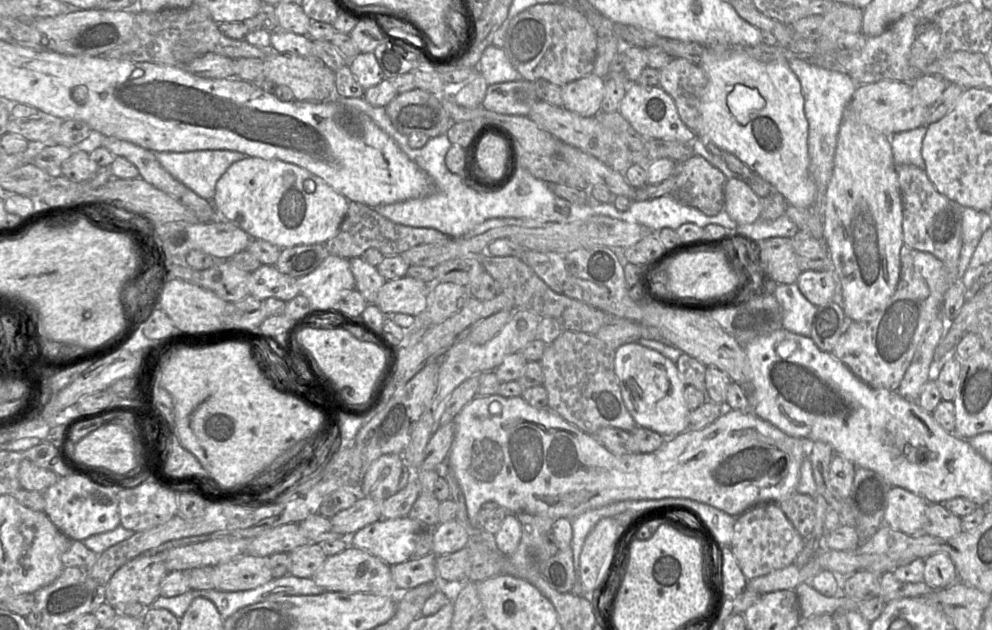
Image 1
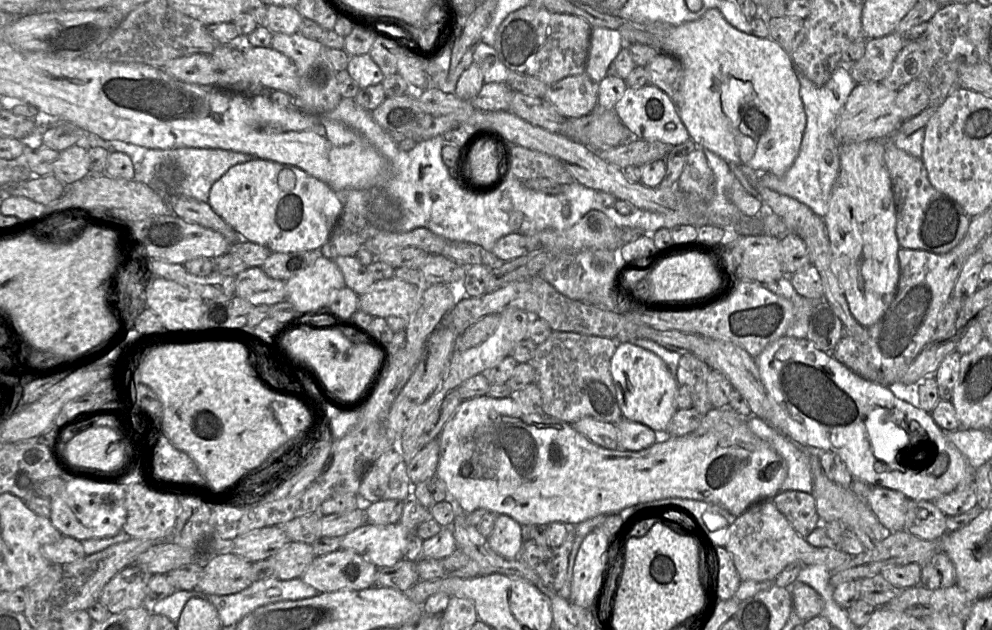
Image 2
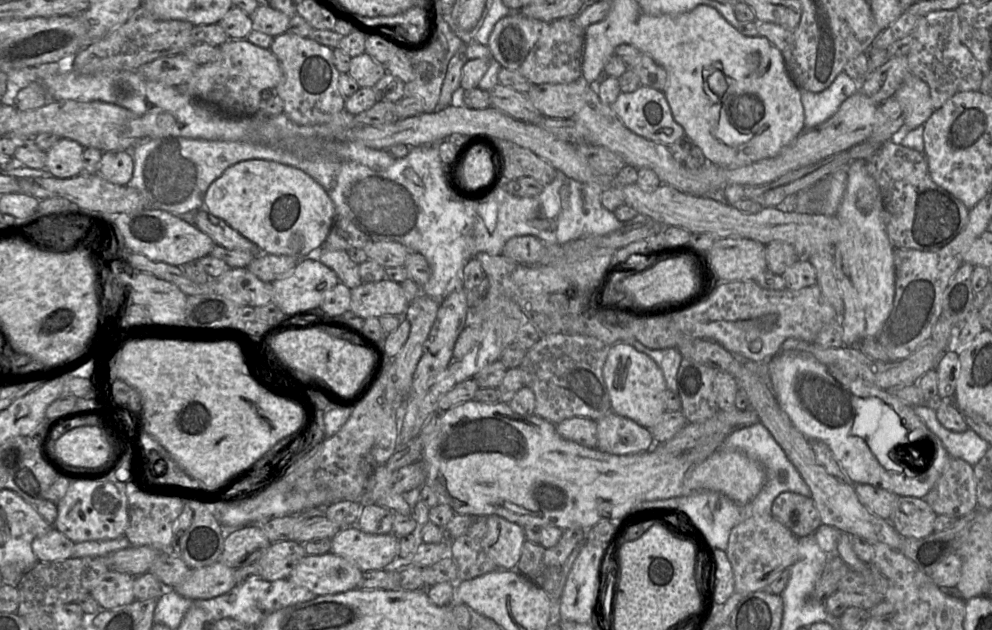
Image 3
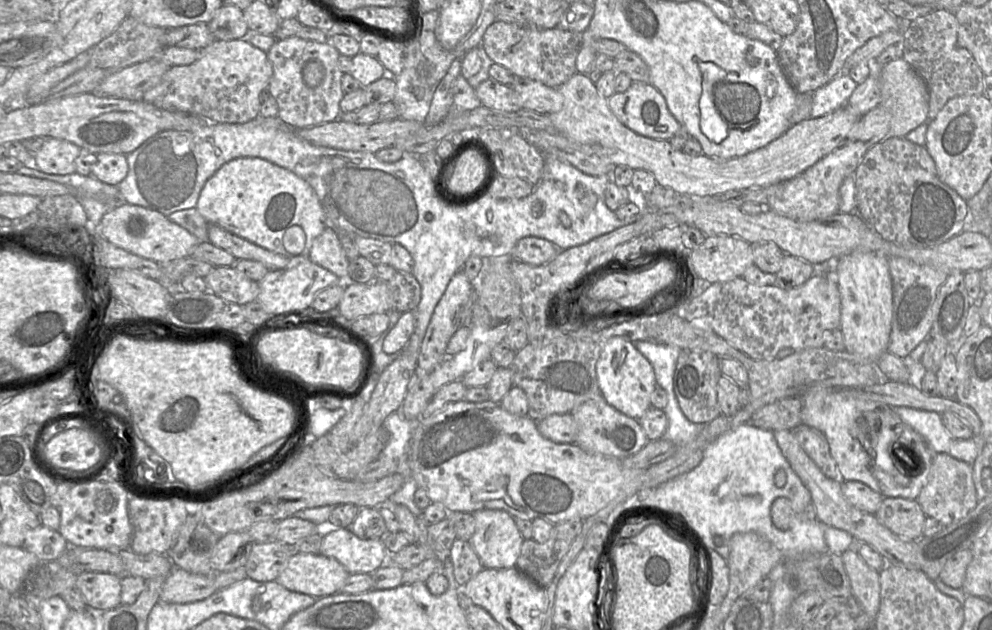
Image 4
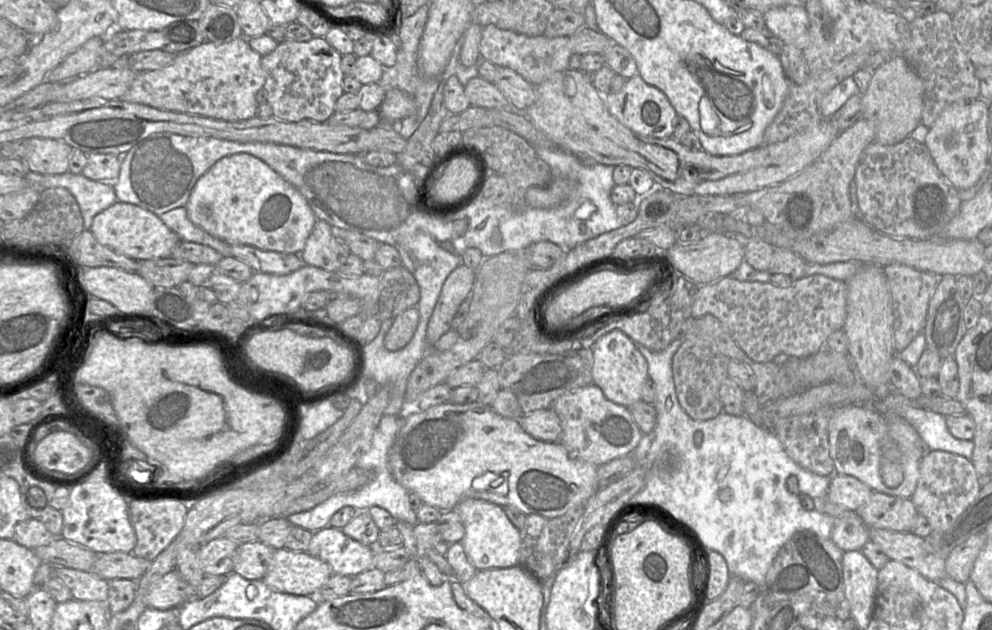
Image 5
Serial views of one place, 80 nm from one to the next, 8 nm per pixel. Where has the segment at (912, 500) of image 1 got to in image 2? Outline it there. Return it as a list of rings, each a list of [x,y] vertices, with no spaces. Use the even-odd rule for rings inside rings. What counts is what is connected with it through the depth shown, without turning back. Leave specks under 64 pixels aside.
[[[873,487],[867,504],[877,520],[890,532],[904,530],[908,499],[903,493],[883,488]]]

